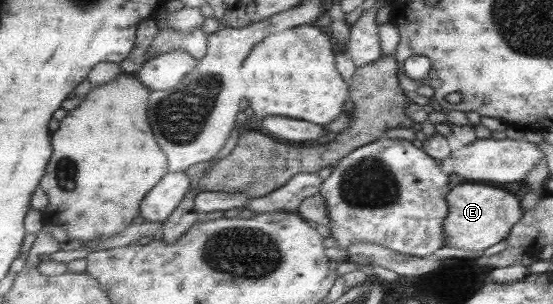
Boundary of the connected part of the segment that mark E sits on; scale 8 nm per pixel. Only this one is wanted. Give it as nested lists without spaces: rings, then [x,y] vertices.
[[[456,185],[454,189],[450,188],[445,199],[448,209],[441,225],[445,237],[444,246],[464,251],[483,251],[502,241],[523,212],[514,195],[488,185]]]

